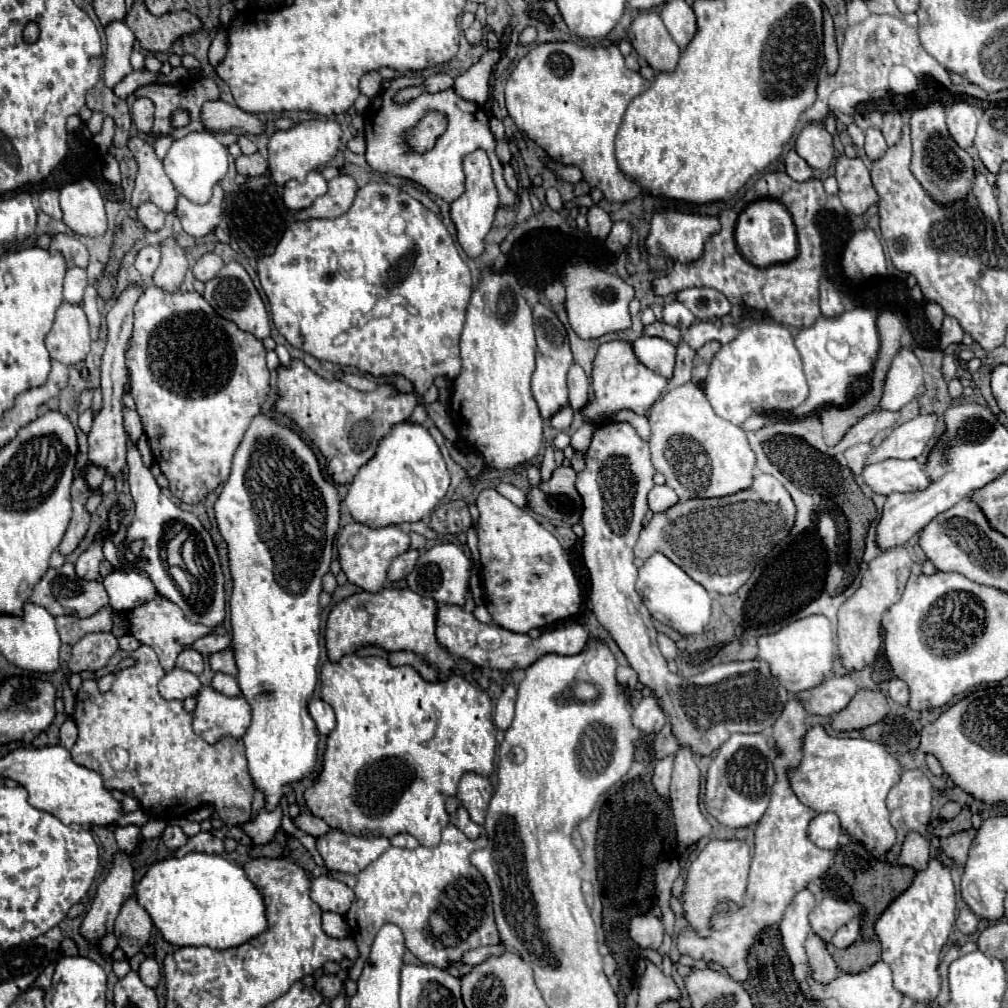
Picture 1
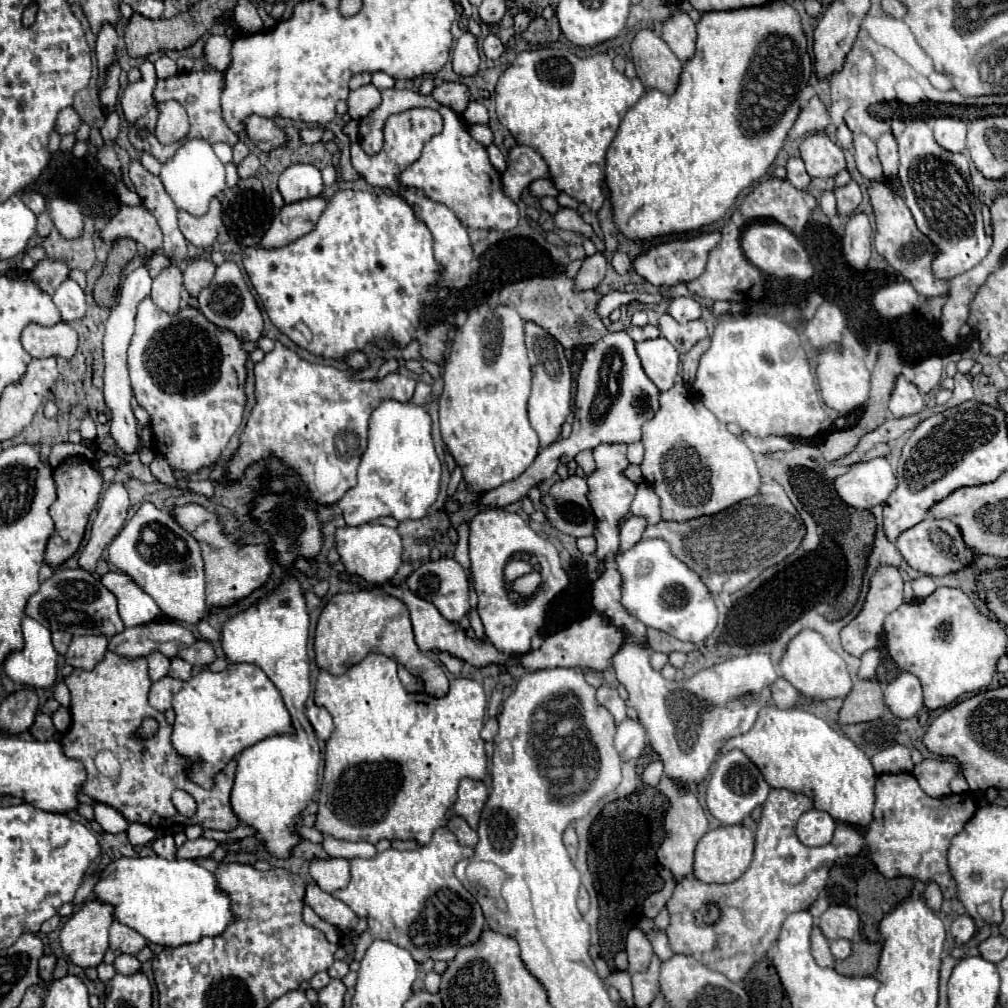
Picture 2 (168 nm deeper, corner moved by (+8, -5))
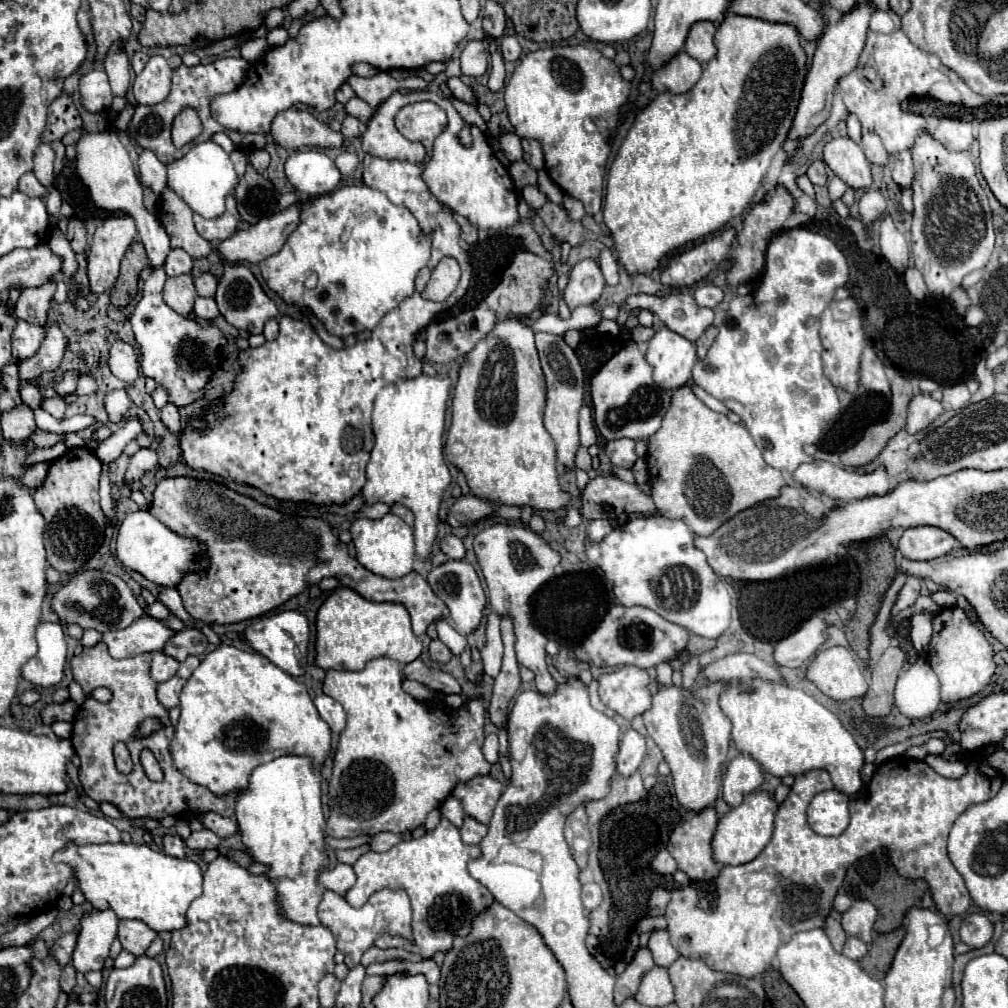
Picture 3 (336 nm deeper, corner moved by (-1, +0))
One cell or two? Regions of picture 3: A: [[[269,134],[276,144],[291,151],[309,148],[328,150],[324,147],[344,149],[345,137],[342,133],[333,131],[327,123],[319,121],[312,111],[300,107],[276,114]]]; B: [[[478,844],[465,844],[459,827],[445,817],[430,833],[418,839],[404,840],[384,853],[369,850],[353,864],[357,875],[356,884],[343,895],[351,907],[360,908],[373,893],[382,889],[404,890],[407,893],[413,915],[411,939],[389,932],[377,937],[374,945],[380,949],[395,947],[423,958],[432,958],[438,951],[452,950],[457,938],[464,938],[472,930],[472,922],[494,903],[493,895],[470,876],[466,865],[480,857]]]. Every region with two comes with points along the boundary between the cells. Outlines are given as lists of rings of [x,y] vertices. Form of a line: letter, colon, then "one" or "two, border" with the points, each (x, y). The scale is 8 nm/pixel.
A: one
B: one

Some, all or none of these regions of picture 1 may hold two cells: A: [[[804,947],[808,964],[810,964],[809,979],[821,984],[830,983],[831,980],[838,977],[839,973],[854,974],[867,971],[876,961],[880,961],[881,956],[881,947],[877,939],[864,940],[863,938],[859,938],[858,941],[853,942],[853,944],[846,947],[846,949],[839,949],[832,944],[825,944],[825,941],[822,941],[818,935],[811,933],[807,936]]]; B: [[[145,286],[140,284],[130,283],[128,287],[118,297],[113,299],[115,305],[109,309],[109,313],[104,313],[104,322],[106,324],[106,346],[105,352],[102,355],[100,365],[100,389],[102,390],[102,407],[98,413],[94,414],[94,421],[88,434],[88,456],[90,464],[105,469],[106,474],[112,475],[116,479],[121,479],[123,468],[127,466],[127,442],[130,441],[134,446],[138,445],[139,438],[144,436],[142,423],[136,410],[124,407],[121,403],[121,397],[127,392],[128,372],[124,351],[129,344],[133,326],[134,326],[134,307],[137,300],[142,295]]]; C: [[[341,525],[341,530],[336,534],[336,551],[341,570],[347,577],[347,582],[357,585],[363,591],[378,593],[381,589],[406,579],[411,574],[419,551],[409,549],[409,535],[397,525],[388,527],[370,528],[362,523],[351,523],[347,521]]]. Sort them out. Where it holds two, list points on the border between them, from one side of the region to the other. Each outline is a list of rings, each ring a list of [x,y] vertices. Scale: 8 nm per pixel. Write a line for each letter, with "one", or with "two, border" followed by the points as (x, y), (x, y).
A: two, border (826, 944), (825, 948), (839, 972)
B: two, border (124, 407), (121, 410), (122, 427), (129, 440)
C: two, border (409, 550), (402, 552), (388, 566), (385, 579), (387, 585)

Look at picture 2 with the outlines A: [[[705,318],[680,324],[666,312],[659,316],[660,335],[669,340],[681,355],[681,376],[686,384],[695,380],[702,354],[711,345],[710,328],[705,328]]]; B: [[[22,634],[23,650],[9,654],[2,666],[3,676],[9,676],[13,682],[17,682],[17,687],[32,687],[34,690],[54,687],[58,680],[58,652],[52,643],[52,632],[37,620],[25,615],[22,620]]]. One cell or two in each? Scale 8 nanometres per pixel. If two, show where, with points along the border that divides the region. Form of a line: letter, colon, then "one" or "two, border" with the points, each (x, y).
A: two, border (708, 337), (699, 339), (681, 355)
B: one

